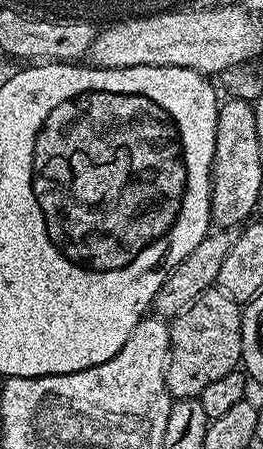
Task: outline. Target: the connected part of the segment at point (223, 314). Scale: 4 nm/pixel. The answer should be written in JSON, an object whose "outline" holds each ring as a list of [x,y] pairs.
{"outline":[[[218,289],[206,291],[196,303],[170,320],[171,356],[167,362],[167,388],[172,400],[197,399],[209,381],[217,381],[240,366],[242,324],[240,304]]]}

